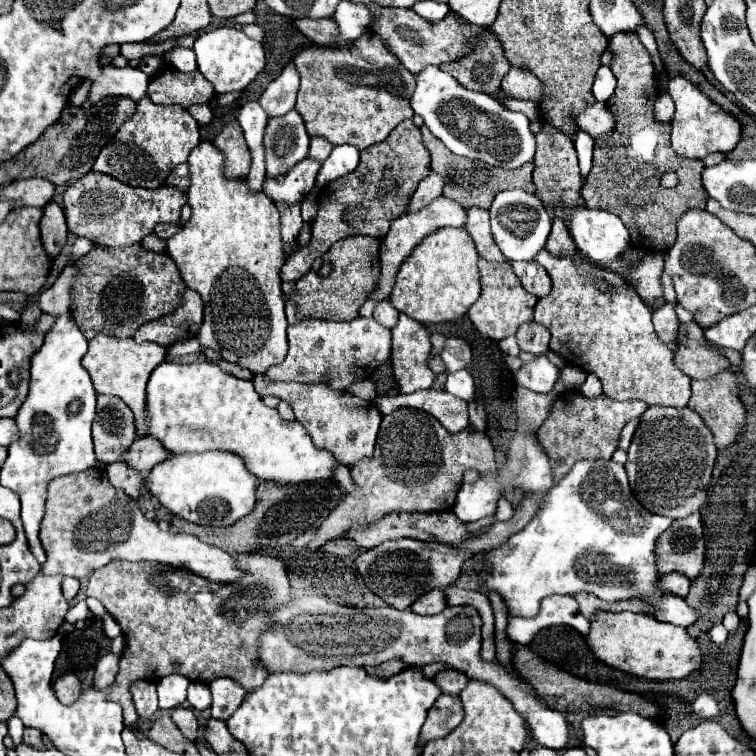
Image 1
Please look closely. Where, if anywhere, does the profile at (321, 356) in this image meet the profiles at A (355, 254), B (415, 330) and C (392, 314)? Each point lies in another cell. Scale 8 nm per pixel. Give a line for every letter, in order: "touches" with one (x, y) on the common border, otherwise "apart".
A: touches (323, 319)
B: touches (391, 345)
C: touches (380, 324)

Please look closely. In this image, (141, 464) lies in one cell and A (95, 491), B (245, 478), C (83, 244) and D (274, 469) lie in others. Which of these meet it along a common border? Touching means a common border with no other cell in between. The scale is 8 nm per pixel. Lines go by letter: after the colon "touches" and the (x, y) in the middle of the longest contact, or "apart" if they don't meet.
A: apart
B: touches (157, 464)
C: apart
D: touches (160, 443)

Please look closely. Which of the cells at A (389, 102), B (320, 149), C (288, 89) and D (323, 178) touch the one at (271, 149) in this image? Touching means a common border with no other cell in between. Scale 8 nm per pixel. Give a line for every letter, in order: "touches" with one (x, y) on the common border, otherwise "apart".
A: touches (303, 121)
B: touches (308, 147)
C: touches (283, 114)
D: apart

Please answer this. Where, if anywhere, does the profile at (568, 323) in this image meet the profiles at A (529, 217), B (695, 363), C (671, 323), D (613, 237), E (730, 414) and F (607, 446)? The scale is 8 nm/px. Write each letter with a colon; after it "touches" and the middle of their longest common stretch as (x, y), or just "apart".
A: touches (539, 252)
B: touches (679, 368)
C: touches (656, 333)
D: touches (588, 259)
E: touches (691, 392)
F: touches (625, 400)

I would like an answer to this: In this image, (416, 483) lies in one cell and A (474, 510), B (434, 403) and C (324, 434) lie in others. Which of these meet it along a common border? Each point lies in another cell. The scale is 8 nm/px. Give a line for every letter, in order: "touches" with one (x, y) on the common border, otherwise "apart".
A: touches (456, 495)
B: touches (428, 414)
C: touches (374, 445)

